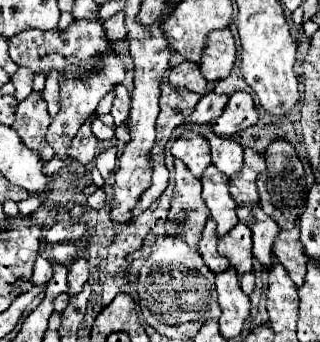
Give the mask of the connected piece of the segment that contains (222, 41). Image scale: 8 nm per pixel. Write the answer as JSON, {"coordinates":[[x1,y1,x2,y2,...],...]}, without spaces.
{"coordinates":[[229,28,213,30,209,34,203,58,199,62,203,76,211,82,219,82,231,74,235,60,237,60,237,46,231,30]]}

